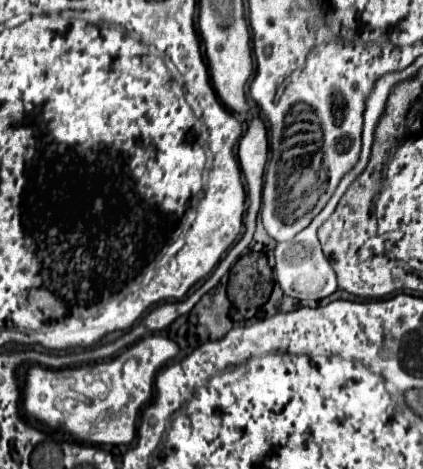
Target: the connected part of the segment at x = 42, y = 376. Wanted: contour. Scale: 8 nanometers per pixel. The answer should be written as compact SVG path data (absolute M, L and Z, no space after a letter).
M152 334L118 356L96 364L64 368L58 372L38 364L30 366L24 382L24 412L34 422L64 430L78 442L112 446L132 444L136 438L136 418L142 408L152 402L156 372L178 352L180 346L172 338Z

